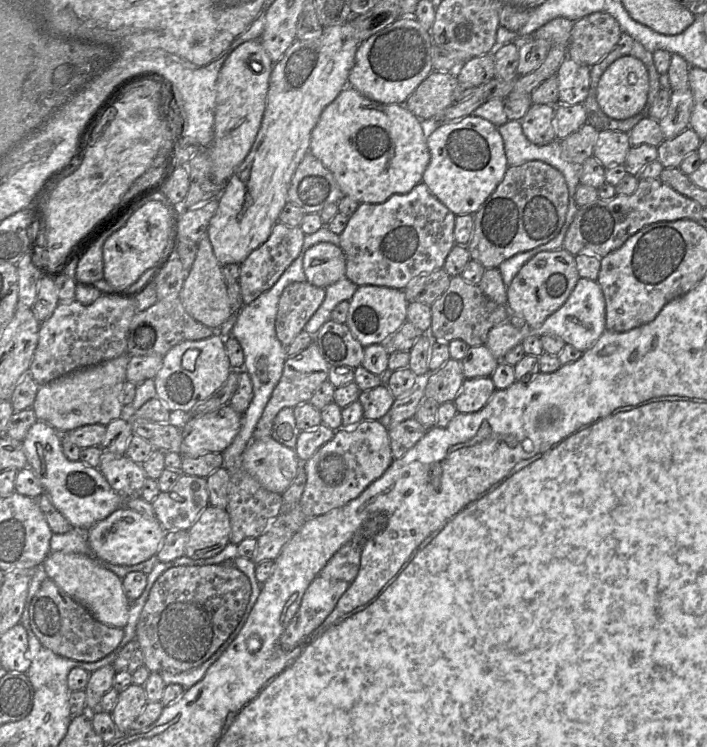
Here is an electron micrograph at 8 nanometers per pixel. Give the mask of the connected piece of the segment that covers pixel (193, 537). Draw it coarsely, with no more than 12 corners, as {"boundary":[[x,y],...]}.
{"boundary":[[208,505],[188,530],[185,555],[210,558],[230,543],[226,509]]}

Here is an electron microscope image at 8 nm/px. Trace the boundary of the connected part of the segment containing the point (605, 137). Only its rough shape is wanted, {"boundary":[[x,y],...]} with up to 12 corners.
{"boundary":[[598,133],[593,156],[605,167],[623,164],[628,133]]}

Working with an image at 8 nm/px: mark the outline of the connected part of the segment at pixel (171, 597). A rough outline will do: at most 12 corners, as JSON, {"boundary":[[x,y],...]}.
{"boundary":[[175,566],[136,625],[151,673],[206,662],[251,595],[236,566]]}

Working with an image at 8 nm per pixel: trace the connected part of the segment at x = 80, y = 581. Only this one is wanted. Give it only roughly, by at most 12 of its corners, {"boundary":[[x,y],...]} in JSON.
{"boundary":[[50,552],[48,578],[98,622],[126,626],[131,601],[101,560]]}

